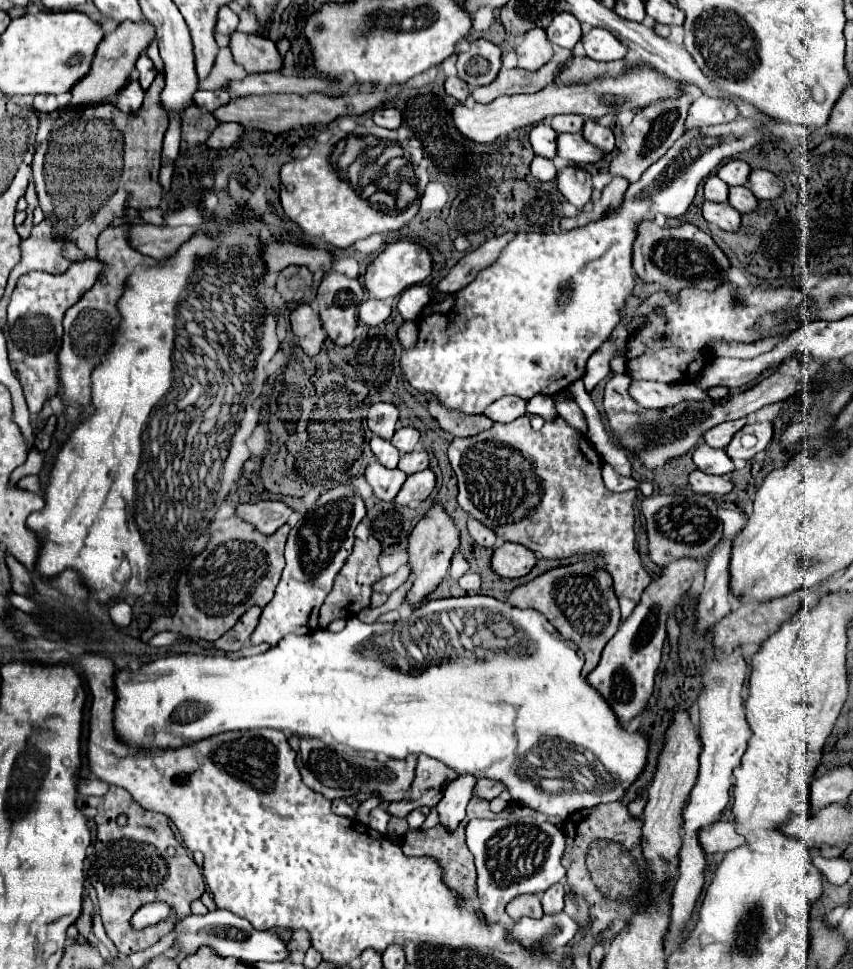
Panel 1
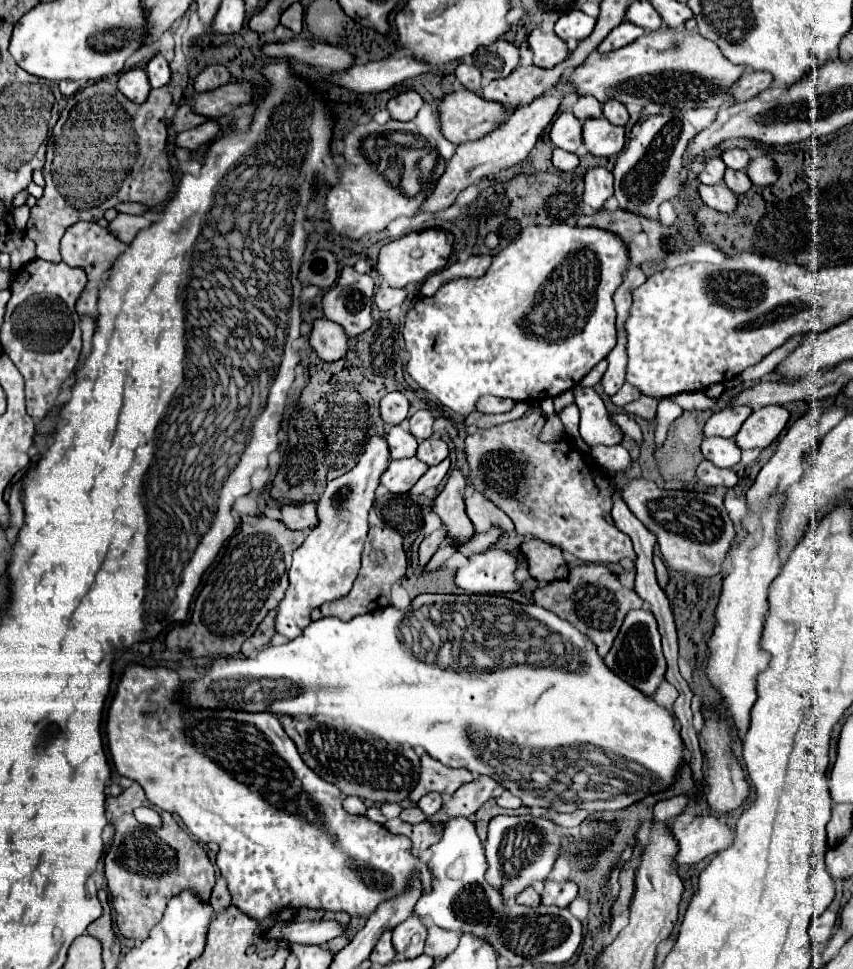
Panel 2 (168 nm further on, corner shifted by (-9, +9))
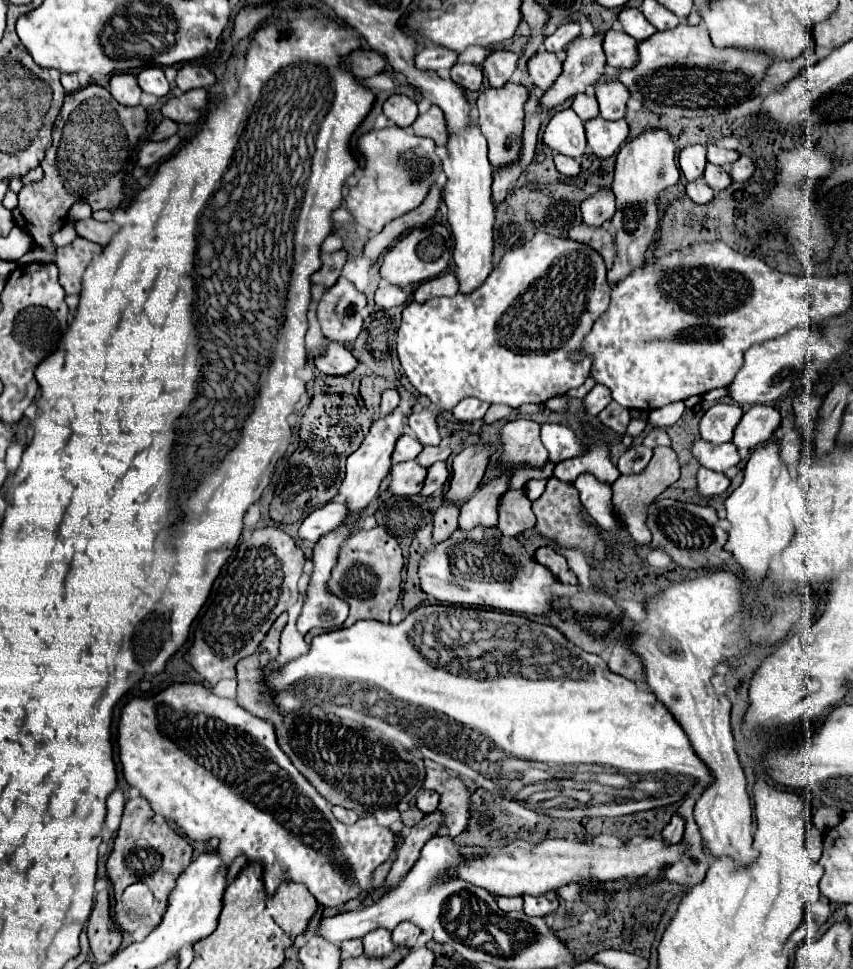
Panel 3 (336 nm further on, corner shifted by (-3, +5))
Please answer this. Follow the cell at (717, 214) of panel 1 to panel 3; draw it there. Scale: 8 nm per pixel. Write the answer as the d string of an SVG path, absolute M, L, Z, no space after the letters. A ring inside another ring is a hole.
M704 180L688 182L688 184L686 184L686 194L688 194L696 204L708 204L708 202L714 198L712 188L710 188Z

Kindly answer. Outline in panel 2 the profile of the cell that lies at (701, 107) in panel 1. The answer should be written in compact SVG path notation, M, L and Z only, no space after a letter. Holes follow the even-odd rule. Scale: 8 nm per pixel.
M748 70L732 88L732 96L736 102L744 102L750 100L754 96L758 96L762 90L766 90L768 86L772 86L772 76L768 76L766 72L752 72Z

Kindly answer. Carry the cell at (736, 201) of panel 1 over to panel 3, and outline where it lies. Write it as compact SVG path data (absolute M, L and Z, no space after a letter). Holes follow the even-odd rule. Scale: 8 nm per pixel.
M708 164L708 166L706 166L704 180L706 180L706 184L708 184L714 192L726 190L726 188L732 184L730 174L728 174L722 166L714 166L714 164Z

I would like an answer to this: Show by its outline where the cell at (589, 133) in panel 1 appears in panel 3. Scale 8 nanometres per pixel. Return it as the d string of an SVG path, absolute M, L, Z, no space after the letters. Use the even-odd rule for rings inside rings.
M616 80L600 82L596 86L596 100L600 104L600 116L606 120L624 118L628 96L630 94L626 92L626 88L622 84L618 84Z

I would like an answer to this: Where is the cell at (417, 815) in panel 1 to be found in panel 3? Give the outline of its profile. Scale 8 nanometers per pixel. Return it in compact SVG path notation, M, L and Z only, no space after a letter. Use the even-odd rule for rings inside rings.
M426 790L426 792L422 792L422 794L418 796L416 806L418 806L420 812L428 814L428 812L434 812L434 810L438 808L438 802L440 802L440 796L438 796L436 792L432 792L432 790Z

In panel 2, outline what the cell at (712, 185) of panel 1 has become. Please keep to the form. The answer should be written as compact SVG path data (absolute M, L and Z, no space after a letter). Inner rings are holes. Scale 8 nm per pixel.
M708 158L704 162L704 168L698 174L698 180L702 184L718 184L724 178L724 170L726 170L726 164L720 158Z

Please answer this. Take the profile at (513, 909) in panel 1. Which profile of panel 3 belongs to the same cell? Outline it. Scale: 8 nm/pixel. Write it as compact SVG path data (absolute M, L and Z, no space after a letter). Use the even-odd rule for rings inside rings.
M498 896L498 908L502 908L502 912L522 910L522 904L522 896Z

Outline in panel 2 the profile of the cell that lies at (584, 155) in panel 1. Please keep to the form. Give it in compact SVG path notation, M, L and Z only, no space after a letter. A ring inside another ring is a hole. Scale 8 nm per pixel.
M606 118L584 122L584 146L594 156L612 156L624 148L624 126L614 126Z

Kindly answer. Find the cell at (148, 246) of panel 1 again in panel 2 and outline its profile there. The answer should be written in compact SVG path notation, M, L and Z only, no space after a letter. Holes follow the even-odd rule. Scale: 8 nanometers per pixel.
M118 214L110 224L108 224L108 232L112 232L112 236L116 236L120 242L130 244L132 238L136 236L138 230L150 226L150 222L144 216L128 216L128 214Z

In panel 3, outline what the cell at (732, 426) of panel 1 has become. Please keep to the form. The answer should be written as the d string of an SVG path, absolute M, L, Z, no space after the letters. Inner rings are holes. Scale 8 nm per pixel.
M738 404L712 406L700 420L700 436L710 444L722 444L732 440L732 432L738 426L744 410Z

